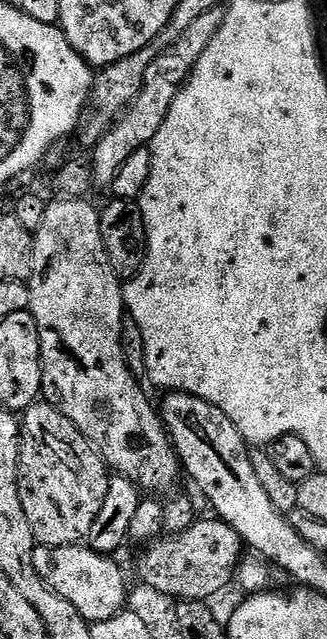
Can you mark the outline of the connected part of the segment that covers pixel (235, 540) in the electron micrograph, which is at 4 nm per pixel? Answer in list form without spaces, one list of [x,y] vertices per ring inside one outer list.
[[[218,518],[210,519],[196,519],[195,524],[184,532],[168,535],[166,539],[160,538],[144,547],[147,549],[139,560],[139,576],[145,587],[163,596],[176,596],[179,602],[207,602],[210,596],[217,595],[230,580],[232,583],[241,562],[239,554],[245,550],[245,543],[237,530],[233,530],[233,526]]]

